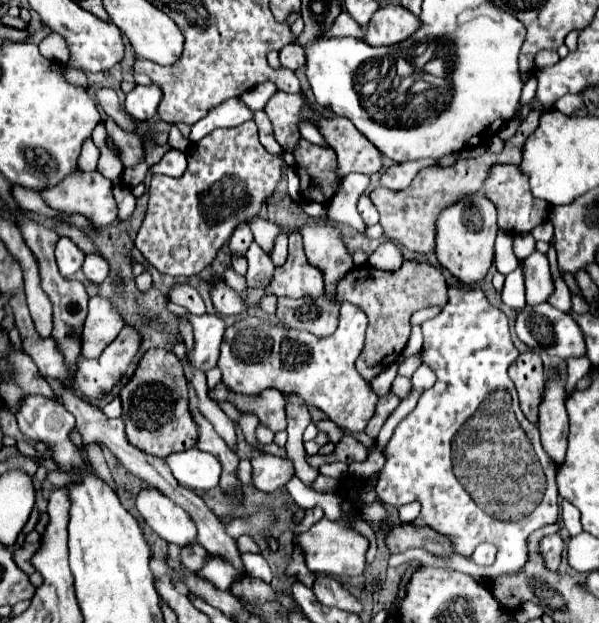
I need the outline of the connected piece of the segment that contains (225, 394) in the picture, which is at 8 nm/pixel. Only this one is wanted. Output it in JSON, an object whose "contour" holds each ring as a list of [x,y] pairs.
{"contour":[[[218,383],[212,391],[208,391],[212,401],[230,401],[242,415],[256,415],[260,425],[270,431],[286,429],[286,413],[284,413],[284,397],[278,389],[266,389],[258,395],[242,395],[230,391],[224,383]]]}

